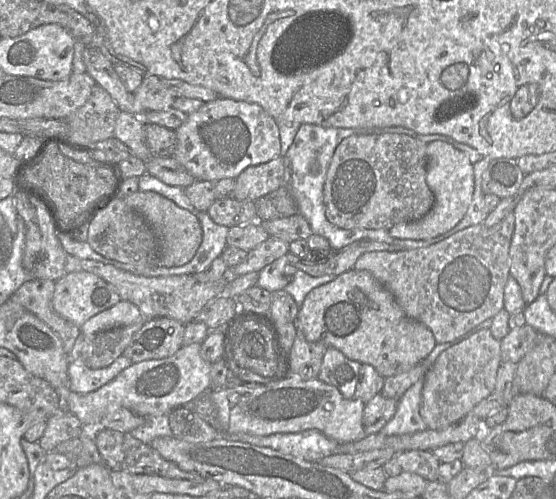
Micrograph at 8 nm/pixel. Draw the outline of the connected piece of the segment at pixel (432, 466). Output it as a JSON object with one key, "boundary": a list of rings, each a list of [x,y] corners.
{"boundary":[[[410,450],[397,453],[383,465],[388,477],[404,472],[415,473],[428,482],[439,479],[439,459],[429,450]]]}

